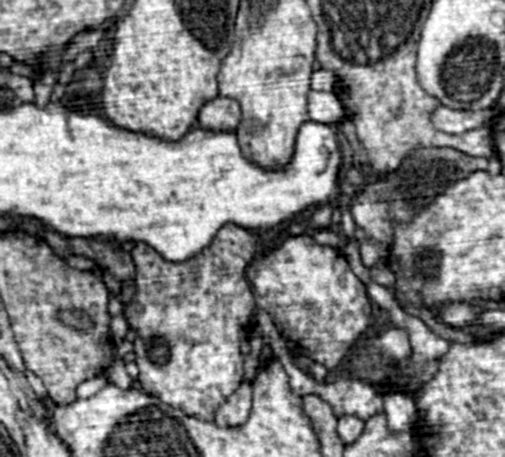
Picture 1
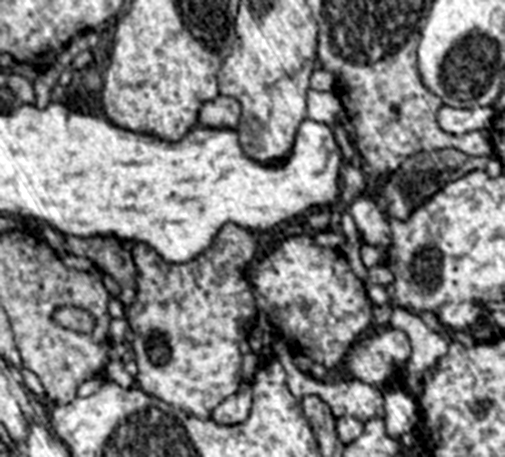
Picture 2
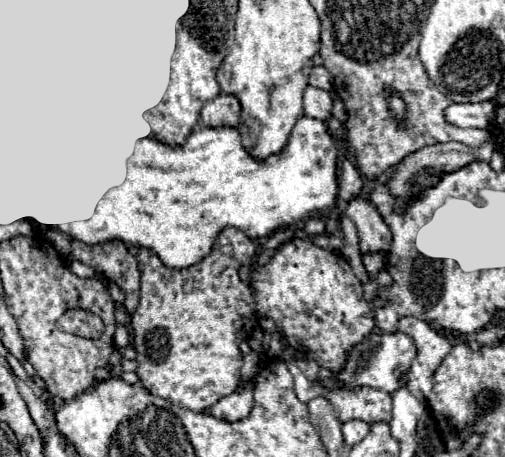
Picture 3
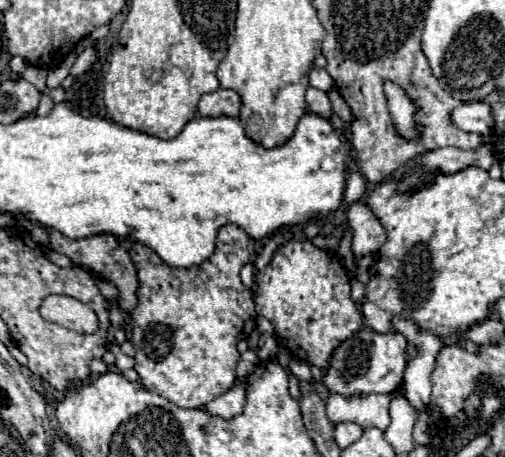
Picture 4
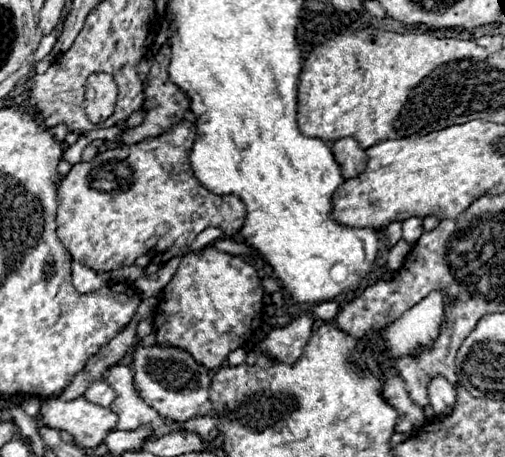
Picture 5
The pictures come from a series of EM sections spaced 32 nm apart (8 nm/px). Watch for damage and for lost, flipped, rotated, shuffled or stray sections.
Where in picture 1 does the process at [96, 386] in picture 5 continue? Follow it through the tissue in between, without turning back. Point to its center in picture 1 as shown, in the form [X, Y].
[350, 429]

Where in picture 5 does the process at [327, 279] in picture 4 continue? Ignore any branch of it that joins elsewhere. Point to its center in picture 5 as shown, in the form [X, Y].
[211, 305]

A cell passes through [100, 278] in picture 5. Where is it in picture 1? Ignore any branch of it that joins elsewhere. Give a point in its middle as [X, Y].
[237, 411]

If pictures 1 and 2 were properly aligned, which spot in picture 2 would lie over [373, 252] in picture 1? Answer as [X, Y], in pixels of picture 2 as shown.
[373, 252]

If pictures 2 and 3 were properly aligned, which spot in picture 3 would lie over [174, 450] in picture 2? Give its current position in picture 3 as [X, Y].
[172, 445]

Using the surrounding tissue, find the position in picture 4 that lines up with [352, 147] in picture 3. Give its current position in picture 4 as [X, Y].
[359, 150]

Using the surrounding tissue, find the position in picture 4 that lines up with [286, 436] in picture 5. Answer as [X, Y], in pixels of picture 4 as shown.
[447, 266]

